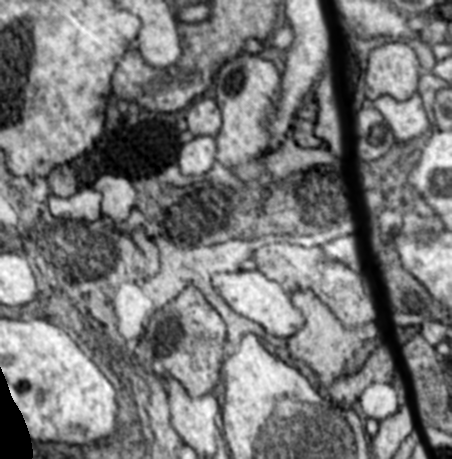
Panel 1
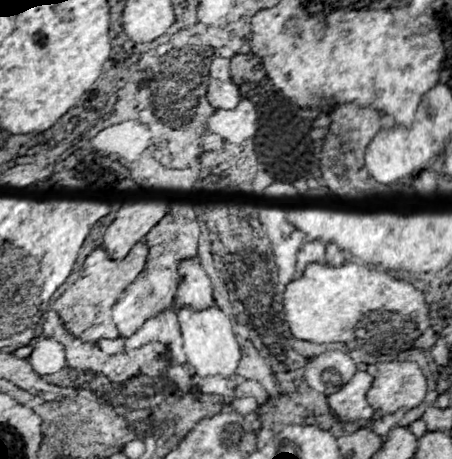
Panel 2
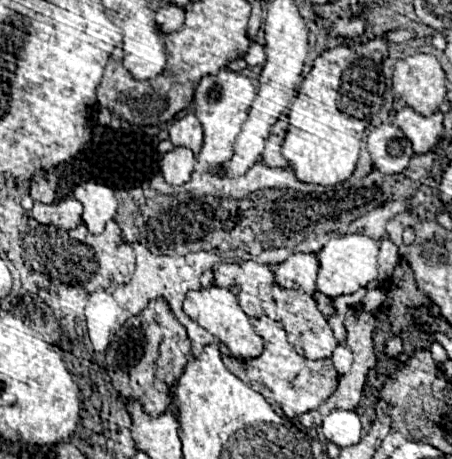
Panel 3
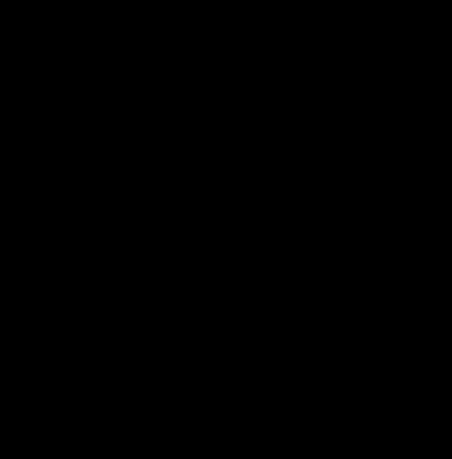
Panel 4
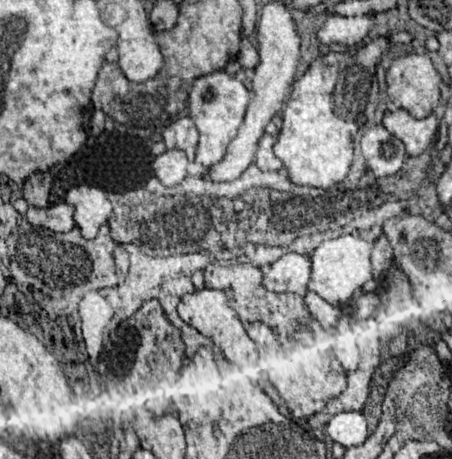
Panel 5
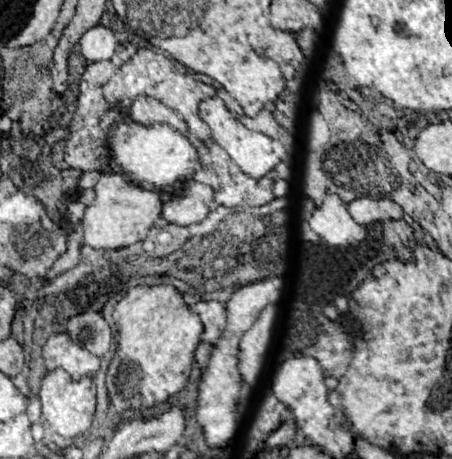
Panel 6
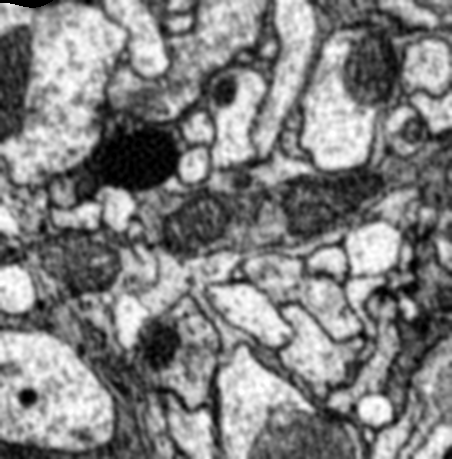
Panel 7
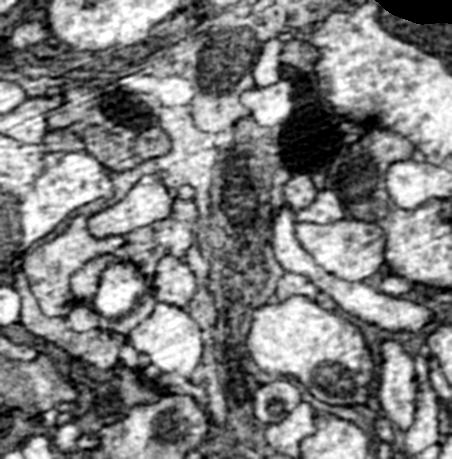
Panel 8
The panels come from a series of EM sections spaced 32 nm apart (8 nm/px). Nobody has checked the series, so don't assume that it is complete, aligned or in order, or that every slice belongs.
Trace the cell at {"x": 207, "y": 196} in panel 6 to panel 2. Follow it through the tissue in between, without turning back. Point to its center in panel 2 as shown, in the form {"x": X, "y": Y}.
{"x": 195, "y": 288}

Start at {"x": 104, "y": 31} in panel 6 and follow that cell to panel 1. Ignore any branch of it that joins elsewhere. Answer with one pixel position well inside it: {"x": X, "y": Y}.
{"x": 379, "y": 401}

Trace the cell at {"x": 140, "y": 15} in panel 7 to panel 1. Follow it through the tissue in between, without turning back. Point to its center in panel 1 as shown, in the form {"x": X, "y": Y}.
{"x": 159, "y": 42}

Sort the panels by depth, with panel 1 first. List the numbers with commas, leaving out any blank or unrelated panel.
1, 7, 2, 3, 5, 8, 6

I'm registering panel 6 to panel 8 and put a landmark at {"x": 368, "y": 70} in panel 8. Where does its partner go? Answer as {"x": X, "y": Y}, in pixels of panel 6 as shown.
{"x": 409, "y": 312}

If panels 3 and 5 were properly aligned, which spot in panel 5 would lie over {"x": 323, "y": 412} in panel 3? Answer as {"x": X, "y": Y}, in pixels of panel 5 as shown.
{"x": 329, "y": 410}

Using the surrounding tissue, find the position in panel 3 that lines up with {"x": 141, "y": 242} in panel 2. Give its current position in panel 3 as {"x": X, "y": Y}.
{"x": 255, "y": 319}

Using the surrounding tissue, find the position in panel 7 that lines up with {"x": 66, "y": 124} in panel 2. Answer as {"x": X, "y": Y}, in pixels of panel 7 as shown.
{"x": 108, "y": 377}

